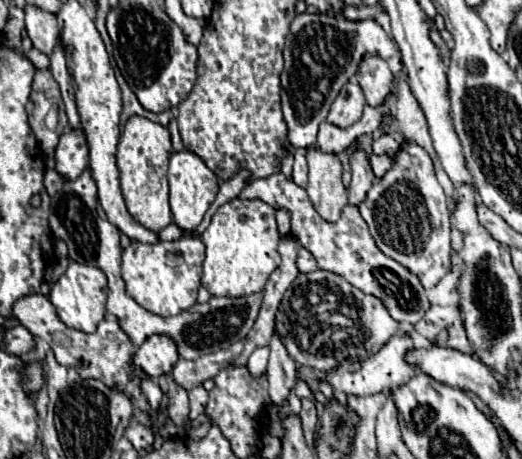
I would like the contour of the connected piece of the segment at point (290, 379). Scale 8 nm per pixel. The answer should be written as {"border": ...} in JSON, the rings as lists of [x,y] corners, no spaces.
{"border":[[[278,333],[272,335],[272,341],[268,347],[270,347],[270,361],[266,371],[268,371],[268,383],[270,383],[270,397],[274,405],[284,405],[290,389],[296,383],[296,363],[288,355]]]}

